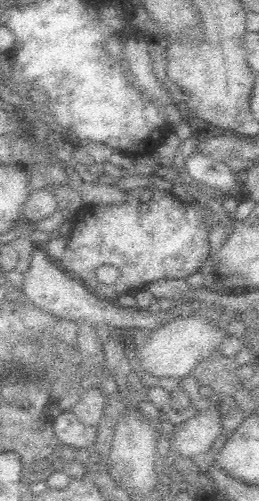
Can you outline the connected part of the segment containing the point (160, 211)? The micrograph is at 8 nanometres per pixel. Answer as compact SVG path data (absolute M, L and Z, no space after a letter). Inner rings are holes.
M135 189L127 191L127 197L115 205L94 205L87 206L84 210L82 204L69 202L72 229L67 235L67 244L64 254L60 257L60 268L69 277L80 280L93 295L101 299L109 299L117 302L122 294L142 290L147 283L158 279L179 279L189 277L198 271L204 272L205 265L213 252L213 243L208 235L215 227L212 220L212 213L207 208L199 206L197 199L186 200L177 197L171 191L159 193L152 189ZM151 193L152 200L149 202L147 213L141 213L137 195ZM101 265L115 265L119 270L119 279L114 282L98 282L96 270Z

